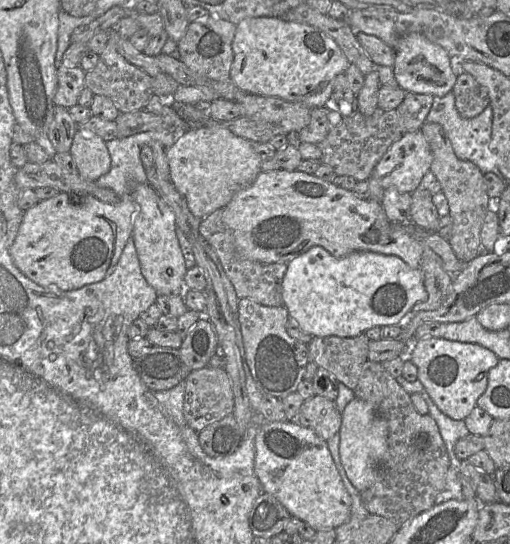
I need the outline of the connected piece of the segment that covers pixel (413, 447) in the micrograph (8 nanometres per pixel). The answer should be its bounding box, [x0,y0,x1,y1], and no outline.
[355,361,450,527]

